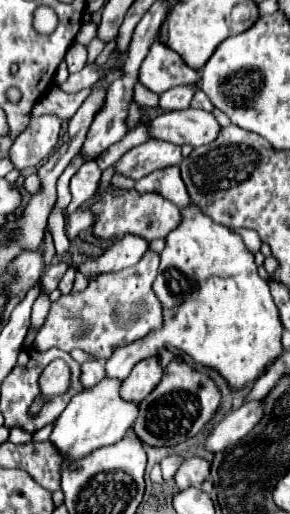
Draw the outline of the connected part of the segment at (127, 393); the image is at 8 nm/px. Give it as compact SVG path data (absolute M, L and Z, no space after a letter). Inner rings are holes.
M157 356L145 358L123 380L121 396L125 400L129 400L129 402L137 402L139 404L161 382L161 376L163 376L163 368L161 368Z

